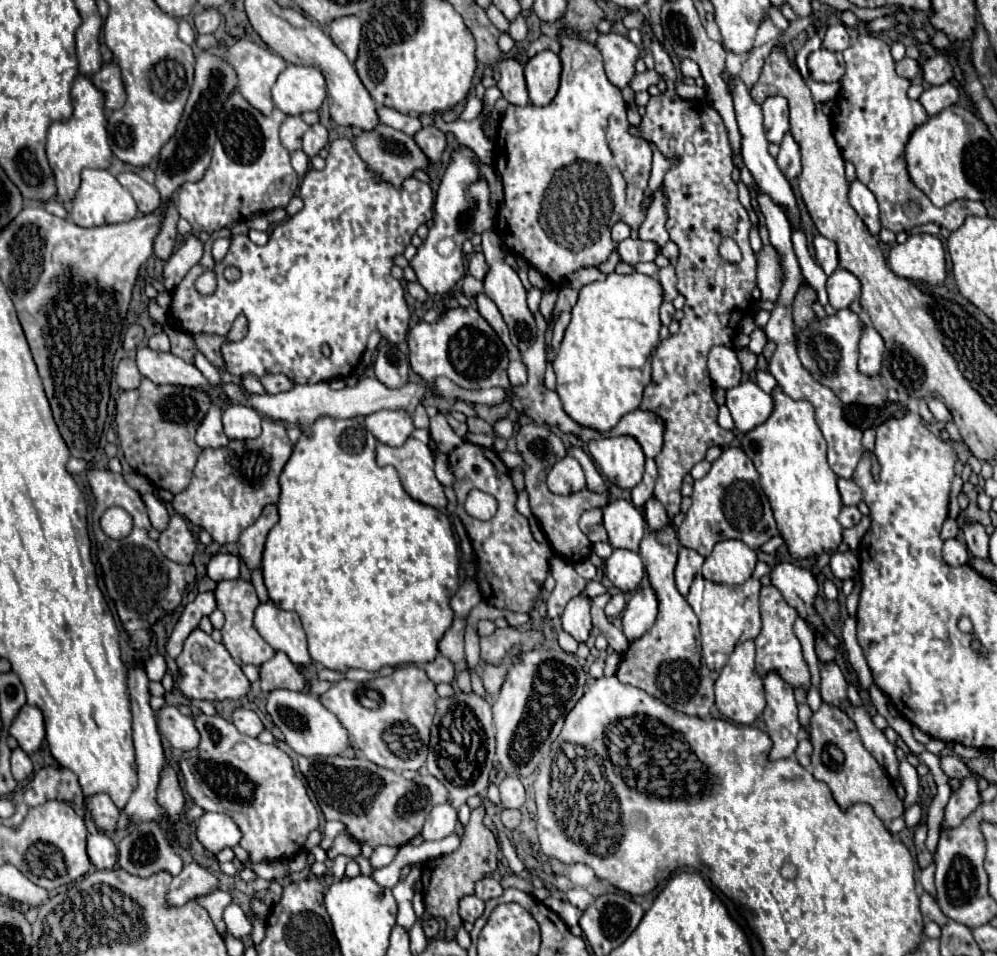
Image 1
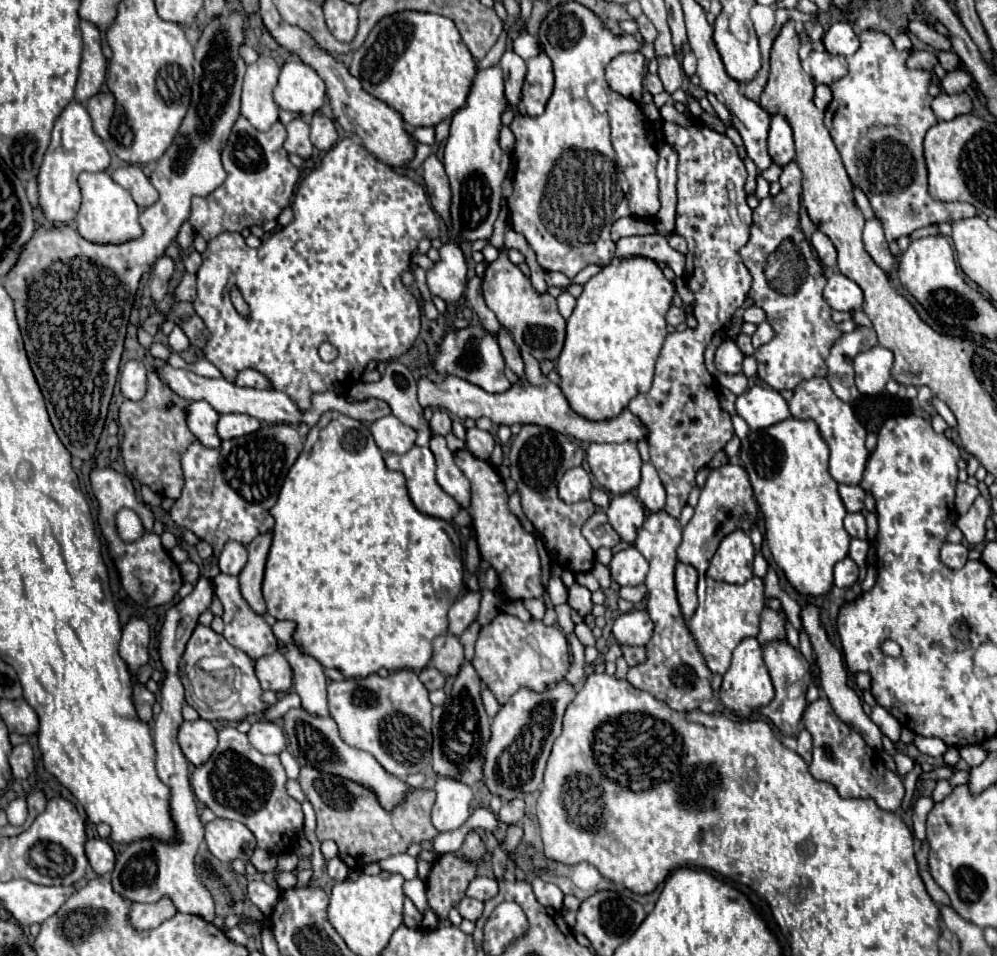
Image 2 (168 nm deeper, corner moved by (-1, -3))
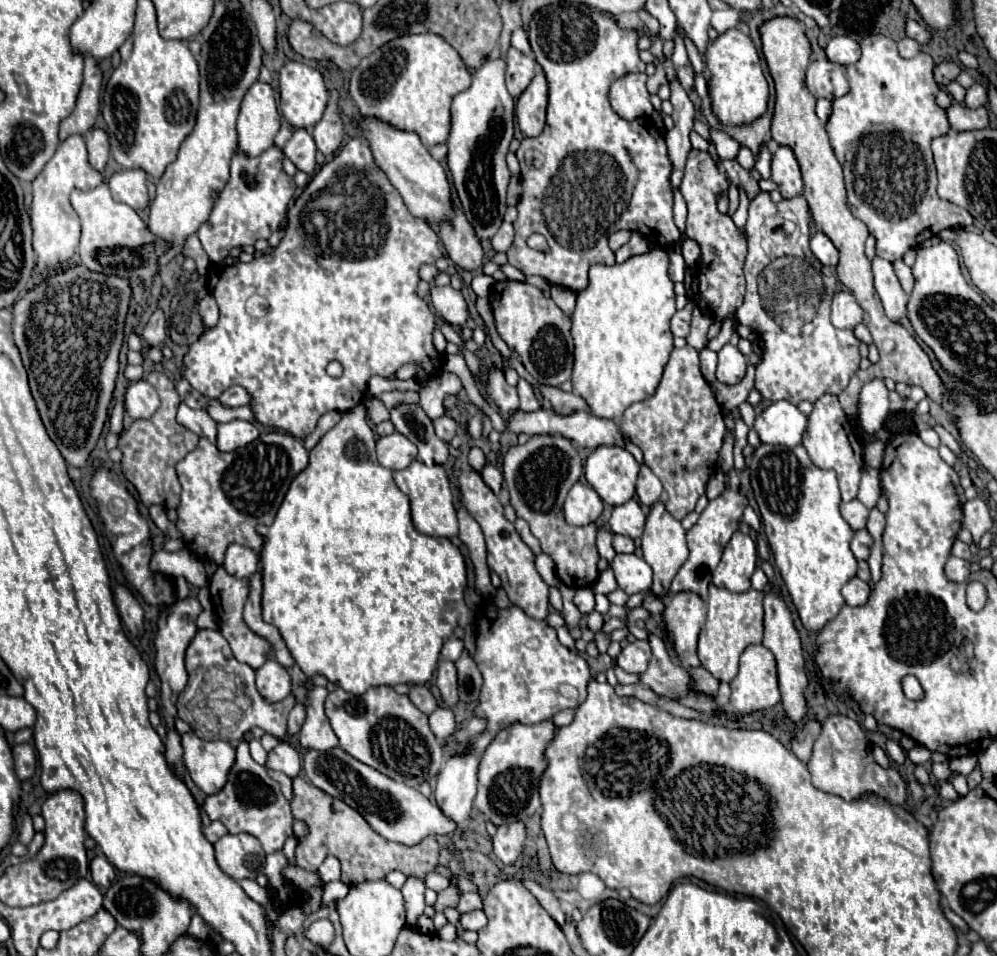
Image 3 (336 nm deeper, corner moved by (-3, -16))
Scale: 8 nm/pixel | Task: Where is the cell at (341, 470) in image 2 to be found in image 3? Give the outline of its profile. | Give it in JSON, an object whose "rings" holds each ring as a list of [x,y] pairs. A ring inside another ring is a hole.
{"rings":[[[358,404],[350,412],[344,412],[340,422],[328,430],[320,442],[310,450],[310,464],[306,470],[302,470],[290,484],[284,502],[276,514],[276,520],[272,526],[258,526],[258,532],[266,536],[264,550],[260,554],[262,558],[262,582],[264,582],[264,594],[262,594],[262,610],[264,620],[272,626],[276,626],[294,656],[296,664],[306,676],[322,674],[328,678],[328,682],[340,686],[346,692],[362,694],[370,686],[394,686],[394,684],[426,684],[432,678],[432,672],[436,668],[440,650],[444,642],[452,636],[454,628],[462,622],[470,622],[474,618],[472,610],[464,604],[464,590],[466,590],[466,564],[462,552],[448,540],[448,538],[434,538],[420,534],[410,518],[410,504],[408,496],[394,484],[392,470],[384,468],[376,460],[374,452],[374,432],[368,426],[366,408]]]}

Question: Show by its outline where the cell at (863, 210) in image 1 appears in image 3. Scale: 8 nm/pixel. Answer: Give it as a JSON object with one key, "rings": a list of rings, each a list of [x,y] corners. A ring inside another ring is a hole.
{"rings":[[[874,256],[872,260],[872,272],[874,272],[874,284],[876,284],[876,292],[884,304],[884,312],[890,320],[900,322],[902,316],[906,314],[906,302],[908,302],[908,294],[902,290],[898,276],[894,274],[892,262]]]}

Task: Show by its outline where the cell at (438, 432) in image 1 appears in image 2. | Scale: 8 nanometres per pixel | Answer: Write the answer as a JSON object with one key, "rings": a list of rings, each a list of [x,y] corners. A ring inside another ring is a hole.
{"rings":[[[438,409],[438,411],[434,411],[434,415],[430,419],[430,427],[432,427],[434,435],[448,435],[452,429],[452,421],[450,421],[446,411]]]}

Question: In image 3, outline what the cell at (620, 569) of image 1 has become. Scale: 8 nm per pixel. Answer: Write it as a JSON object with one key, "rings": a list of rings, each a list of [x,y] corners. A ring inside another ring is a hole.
{"rings":[[[616,554],[612,570],[616,574],[618,588],[626,594],[646,592],[652,586],[652,568],[638,554]]]}

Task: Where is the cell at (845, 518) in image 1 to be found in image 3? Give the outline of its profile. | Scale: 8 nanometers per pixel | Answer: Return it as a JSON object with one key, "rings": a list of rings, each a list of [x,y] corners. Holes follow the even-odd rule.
{"rings":[[[856,530],[854,532],[854,538],[850,542],[850,548],[852,548],[852,554],[856,556],[856,560],[868,560],[870,556],[870,548],[872,548],[872,536],[868,530]]]}

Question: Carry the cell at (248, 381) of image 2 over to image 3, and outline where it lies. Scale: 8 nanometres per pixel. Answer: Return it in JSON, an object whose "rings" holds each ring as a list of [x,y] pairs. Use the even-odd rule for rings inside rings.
{"rings":[[[232,386],[232,388],[228,388],[218,400],[220,400],[222,404],[226,404],[226,406],[244,406],[244,404],[250,404],[252,396],[250,396],[250,392],[248,392],[246,388],[242,388],[242,386]]]}

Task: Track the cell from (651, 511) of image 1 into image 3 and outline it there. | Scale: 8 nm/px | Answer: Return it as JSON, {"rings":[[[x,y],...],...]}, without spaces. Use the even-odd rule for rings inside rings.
{"rings":[[[642,464],[642,470],[638,474],[638,482],[636,482],[636,494],[642,506],[654,506],[656,502],[660,502],[660,494],[662,494],[662,484],[660,480],[650,472],[650,468],[646,464]]]}

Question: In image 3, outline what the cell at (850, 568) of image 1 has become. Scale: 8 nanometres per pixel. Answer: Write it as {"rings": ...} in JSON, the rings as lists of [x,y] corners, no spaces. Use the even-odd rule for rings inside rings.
{"rings":[[[852,578],[844,588],[842,588],[842,596],[846,600],[846,604],[850,606],[862,606],[868,596],[870,596],[870,586],[866,582],[862,582],[860,578]]]}

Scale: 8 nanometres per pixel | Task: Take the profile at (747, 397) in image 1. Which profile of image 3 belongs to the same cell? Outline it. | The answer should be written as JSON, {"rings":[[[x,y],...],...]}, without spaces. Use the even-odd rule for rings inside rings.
{"rings":[[[774,402],[754,420],[754,430],[766,444],[796,446],[806,430],[806,416],[790,402]]]}

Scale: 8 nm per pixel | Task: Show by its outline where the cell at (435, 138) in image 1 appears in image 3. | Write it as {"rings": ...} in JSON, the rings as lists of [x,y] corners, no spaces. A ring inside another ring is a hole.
{"rings":[[[454,204],[452,218],[440,222],[440,238],[446,246],[448,256],[464,270],[480,270],[482,268],[482,246],[474,236],[474,228],[470,228],[462,210]]]}

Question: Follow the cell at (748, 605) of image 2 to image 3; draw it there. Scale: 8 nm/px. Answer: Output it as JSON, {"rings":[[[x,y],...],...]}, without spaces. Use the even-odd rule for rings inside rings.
{"rings":[[[710,584],[708,618],[698,638],[698,658],[702,668],[706,668],[716,680],[730,682],[738,672],[738,658],[744,648],[762,642],[762,600],[764,594],[758,590],[734,594],[726,588],[716,588],[714,584]]]}

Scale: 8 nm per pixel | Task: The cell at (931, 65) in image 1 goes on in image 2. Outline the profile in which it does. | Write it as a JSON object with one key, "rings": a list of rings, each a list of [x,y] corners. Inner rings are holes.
{"rings":[[[950,71],[942,81],[940,81],[940,87],[946,91],[946,93],[962,93],[966,91],[970,85],[972,85],[972,75],[968,71]]]}

